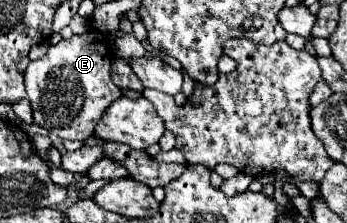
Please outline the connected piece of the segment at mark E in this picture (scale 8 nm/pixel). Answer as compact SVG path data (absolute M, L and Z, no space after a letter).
M91 28L69 40L59 40L43 58L29 62L25 70L25 88L33 108L33 122L37 126L47 128L63 140L85 140L93 134L103 112L111 102L123 96L123 92L111 82L111 40L111 34Z

